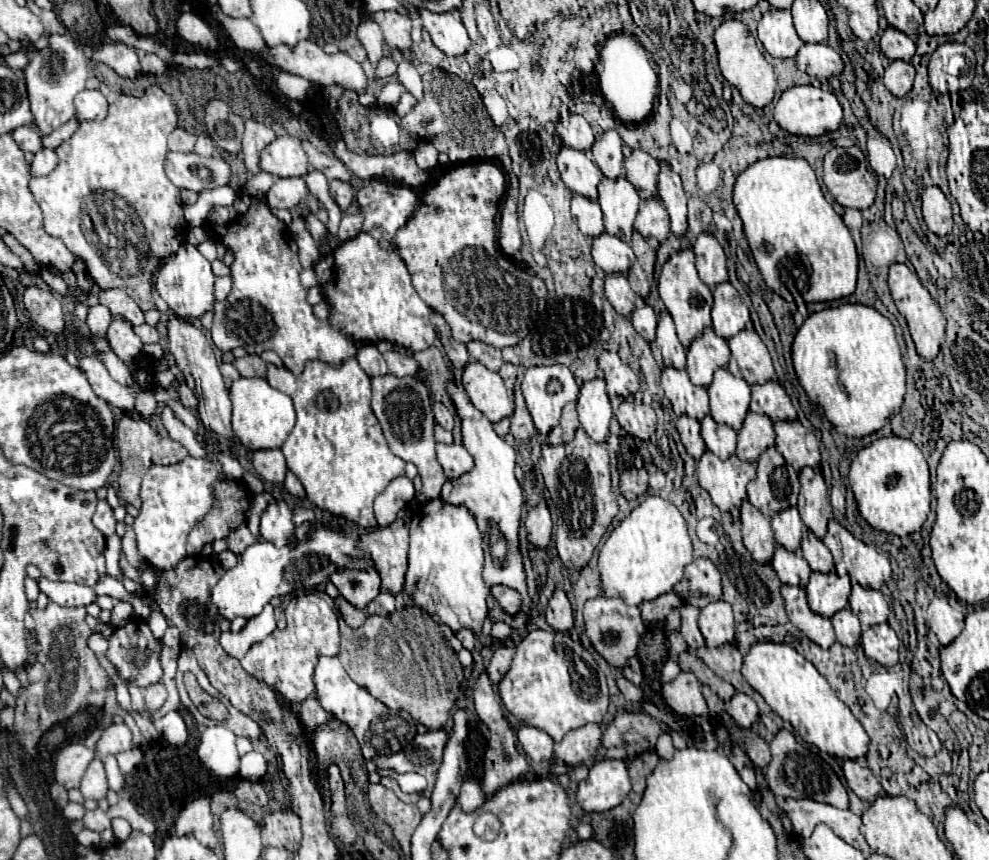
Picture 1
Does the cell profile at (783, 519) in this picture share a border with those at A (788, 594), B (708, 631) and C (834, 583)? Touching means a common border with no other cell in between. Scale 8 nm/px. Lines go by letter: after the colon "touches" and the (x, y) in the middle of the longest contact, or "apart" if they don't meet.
A: apart
B: apart
C: apart

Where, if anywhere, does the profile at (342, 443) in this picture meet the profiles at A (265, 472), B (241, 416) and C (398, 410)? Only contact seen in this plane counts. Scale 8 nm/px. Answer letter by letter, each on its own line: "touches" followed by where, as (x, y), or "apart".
A: touches (285, 459)
B: touches (292, 405)
C: touches (380, 425)

